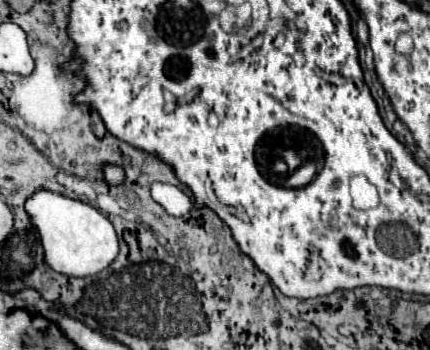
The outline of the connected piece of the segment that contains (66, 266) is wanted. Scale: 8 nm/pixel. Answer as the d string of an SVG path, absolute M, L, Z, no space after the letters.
M36 190L36 194L26 200L24 210L30 216L32 226L38 230L44 246L44 260L54 272L72 278L94 276L110 266L118 256L118 236L112 222L82 200L72 200L50 190Z

